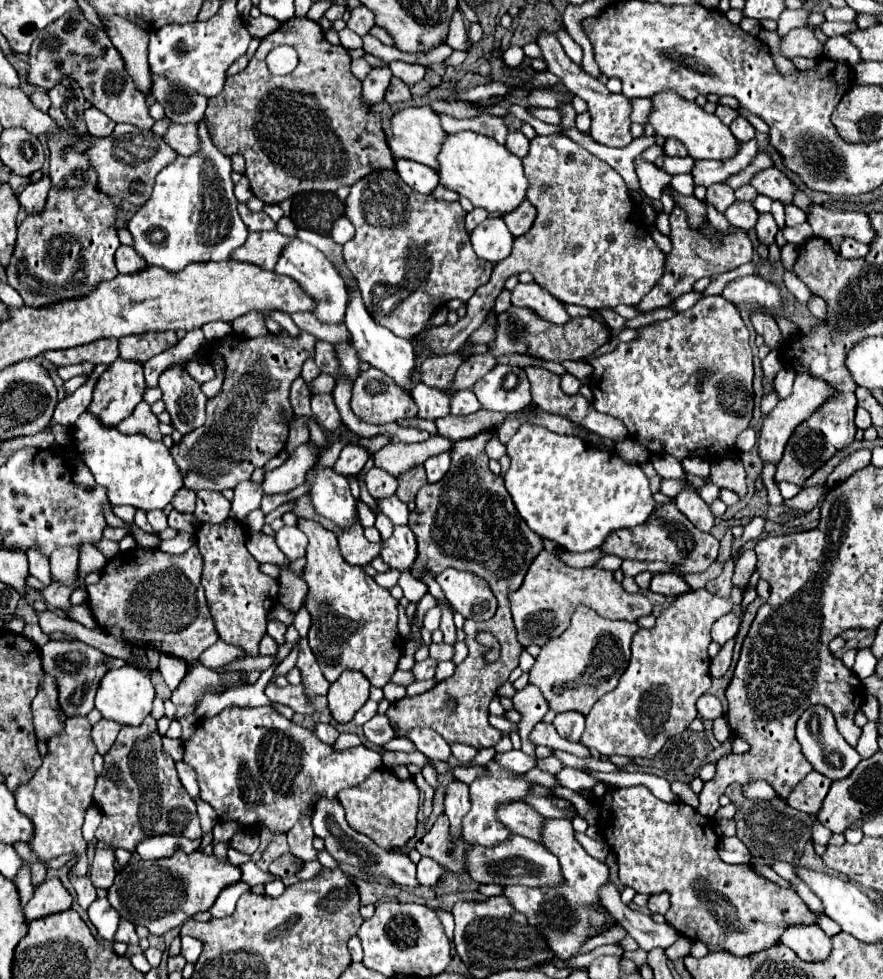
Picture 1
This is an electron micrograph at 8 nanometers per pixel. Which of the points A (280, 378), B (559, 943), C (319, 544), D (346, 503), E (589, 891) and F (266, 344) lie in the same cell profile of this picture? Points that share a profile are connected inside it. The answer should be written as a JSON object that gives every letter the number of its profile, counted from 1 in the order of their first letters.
{"A":1,"B":2,"C":3,"D":4,"E":2,"F":1}

